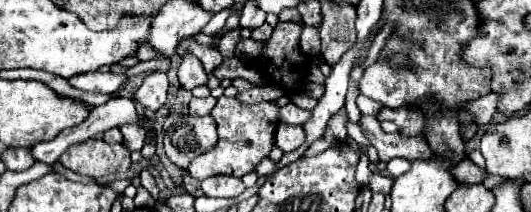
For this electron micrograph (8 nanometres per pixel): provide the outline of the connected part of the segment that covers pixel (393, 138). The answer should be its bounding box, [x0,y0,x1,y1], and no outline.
[360,115,434,161]

